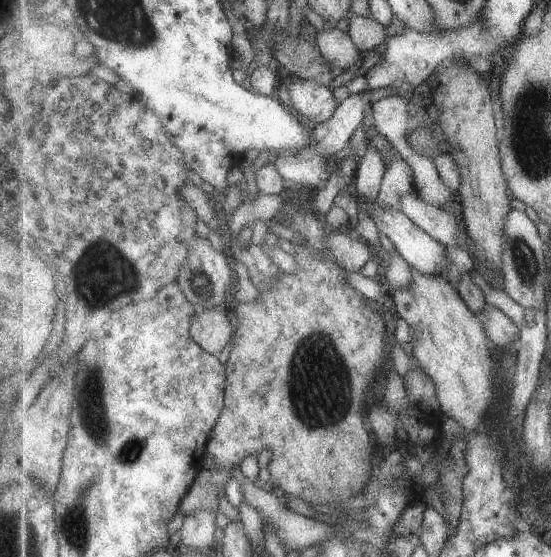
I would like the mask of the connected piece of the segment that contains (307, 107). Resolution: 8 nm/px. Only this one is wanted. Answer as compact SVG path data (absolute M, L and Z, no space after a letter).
M302 78L287 80L293 107L308 117L313 126L334 116L340 102L334 98L332 89Z

